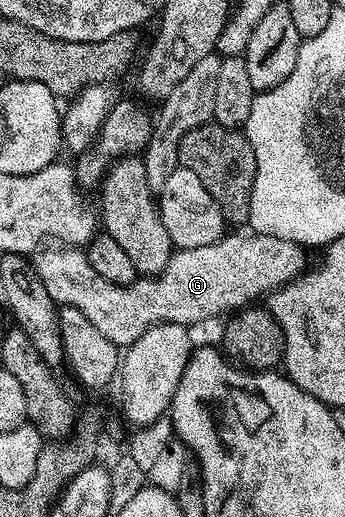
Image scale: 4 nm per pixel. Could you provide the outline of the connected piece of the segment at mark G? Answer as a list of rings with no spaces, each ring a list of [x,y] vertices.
[[[240,231],[238,235],[225,234],[221,240],[208,247],[196,247],[175,250],[165,265],[165,271],[154,276],[144,275],[133,281],[132,284],[118,285],[109,283],[101,278],[88,261],[85,250],[78,247],[65,247],[52,245],[41,248],[32,259],[34,270],[40,275],[41,282],[52,296],[58,306],[76,307],[91,320],[92,325],[98,331],[103,332],[112,343],[119,348],[127,348],[135,342],[146,330],[152,326],[161,325],[164,322],[172,322],[174,325],[194,325],[214,319],[224,313],[225,315],[237,312],[245,308],[252,301],[263,295],[282,288],[290,281],[294,281],[299,274],[306,271],[307,250],[291,240],[279,239],[276,236],[266,236],[263,233],[247,233]]]

